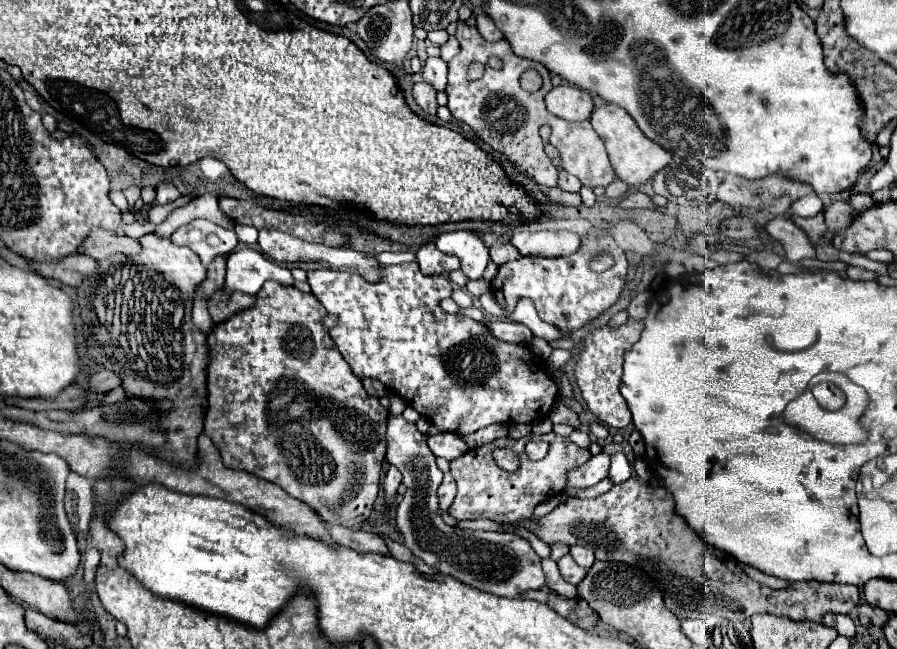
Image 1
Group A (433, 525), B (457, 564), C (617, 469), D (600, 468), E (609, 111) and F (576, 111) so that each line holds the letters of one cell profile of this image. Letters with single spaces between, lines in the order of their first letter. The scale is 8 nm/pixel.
A B
C
D
E
F

